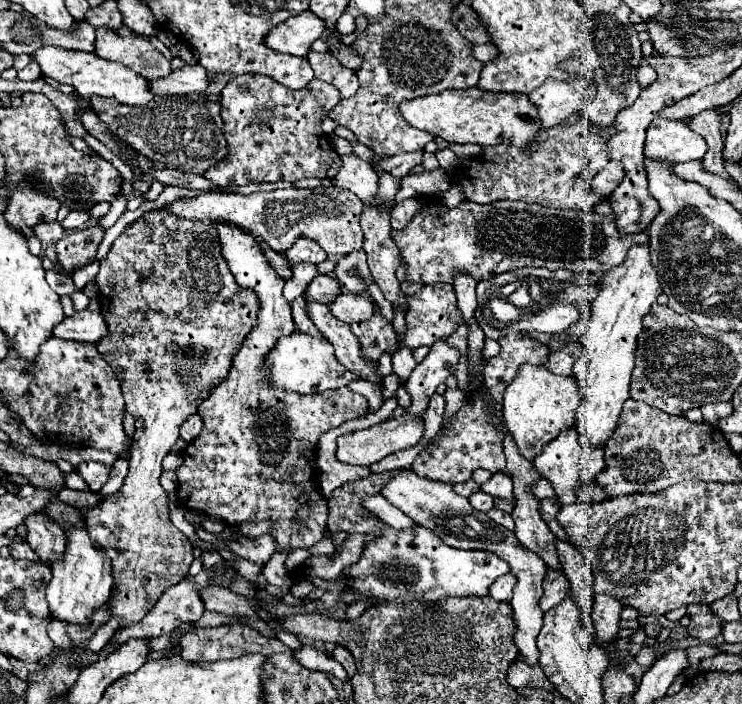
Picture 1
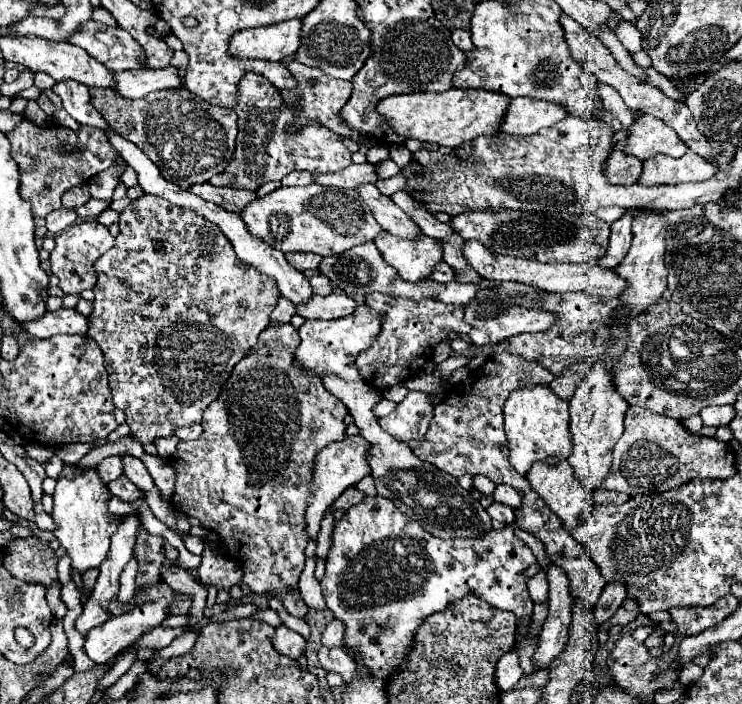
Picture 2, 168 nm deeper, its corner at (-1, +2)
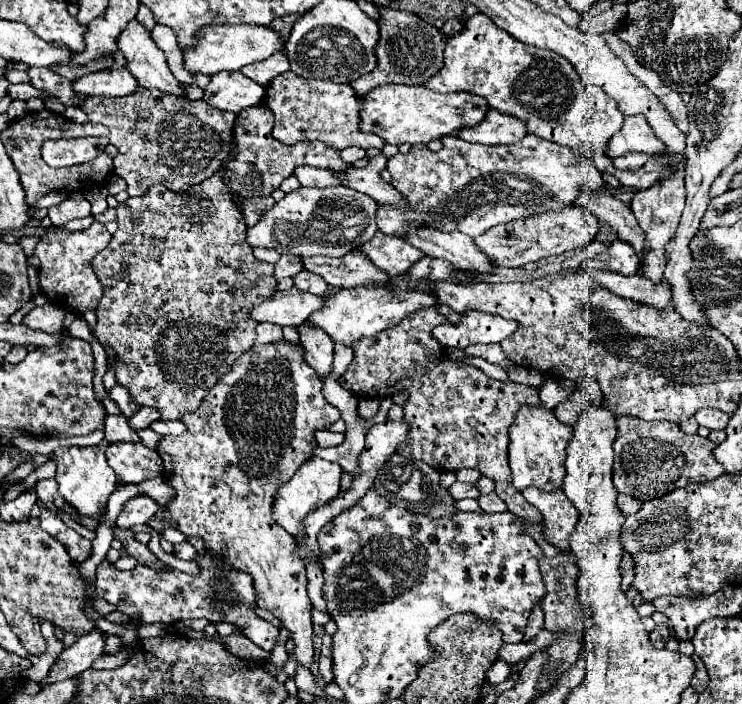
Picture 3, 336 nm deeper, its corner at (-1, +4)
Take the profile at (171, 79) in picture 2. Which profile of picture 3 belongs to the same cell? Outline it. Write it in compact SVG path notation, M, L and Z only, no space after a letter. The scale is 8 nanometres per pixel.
M111 67L97 73L89 73L75 81L79 95L101 95L101 97L125 97L139 89L137 79L123 67Z

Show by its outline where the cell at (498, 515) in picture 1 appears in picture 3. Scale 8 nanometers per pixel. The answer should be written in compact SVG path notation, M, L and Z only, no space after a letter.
M489 493L489 495L481 495L479 499L479 505L485 513L505 513L509 511L507 509L507 503L497 495L497 493Z

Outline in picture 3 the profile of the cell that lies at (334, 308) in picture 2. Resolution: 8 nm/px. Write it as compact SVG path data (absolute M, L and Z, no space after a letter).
M293 287L289 291L277 291L271 299L257 305L255 311L251 311L251 317L259 323L269 321L281 327L301 325L303 321L307 321L307 317L313 311L323 307L325 307L325 297L317 297Z

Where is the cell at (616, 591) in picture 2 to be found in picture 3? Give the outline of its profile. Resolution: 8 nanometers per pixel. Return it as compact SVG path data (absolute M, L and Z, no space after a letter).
M623 553L623 559L621 559L621 567L619 567L619 571L621 571L621 591L627 591L629 587L631 587L631 583L633 583L633 565L631 565L631 557L629 555L625 555Z

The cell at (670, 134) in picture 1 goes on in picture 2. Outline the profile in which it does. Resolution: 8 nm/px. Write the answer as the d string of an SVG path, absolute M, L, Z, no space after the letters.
M641 115L627 131L629 135L625 153L641 161L655 157L659 153L669 157L681 157L687 151L687 145L683 145L683 141L675 137L675 131L663 125L663 121L659 121L657 117Z

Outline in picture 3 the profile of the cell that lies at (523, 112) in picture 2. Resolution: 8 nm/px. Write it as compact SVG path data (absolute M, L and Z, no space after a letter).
M487 111L487 119L479 123L479 127L469 127L467 131L457 131L457 137L471 141L471 143L483 143L483 145L507 145L523 139L527 135L527 121L517 119L515 115L501 113L501 111Z

